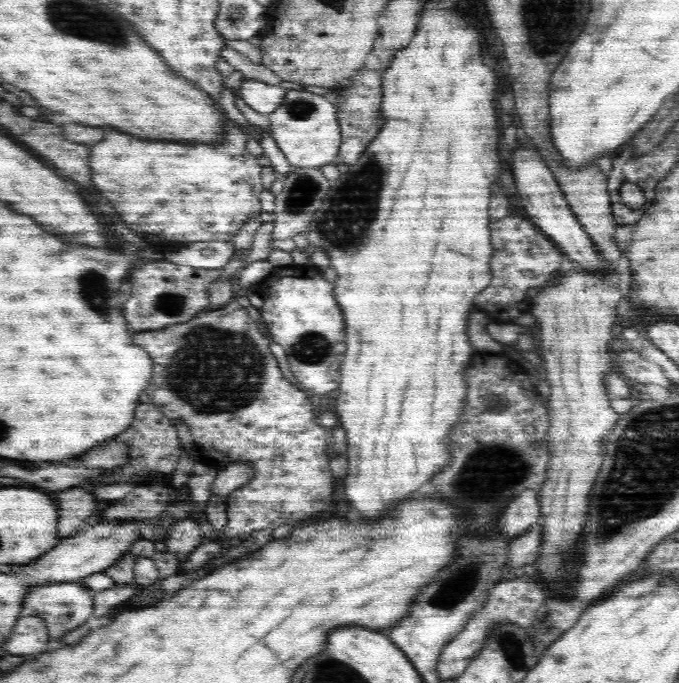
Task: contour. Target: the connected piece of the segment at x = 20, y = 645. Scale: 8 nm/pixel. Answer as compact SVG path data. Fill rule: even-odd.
M28 615L18 619L5 646L1 649L3 654L25 656L49 651L52 646L44 618Z

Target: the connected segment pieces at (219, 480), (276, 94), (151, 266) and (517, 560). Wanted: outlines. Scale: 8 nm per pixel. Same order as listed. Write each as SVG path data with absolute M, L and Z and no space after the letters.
M232 460L232 464L226 464L224 468L218 469L216 478L209 488L213 502L218 497L224 499L228 493L240 488L240 486L248 482L254 475L254 471L250 466L250 460Z
M244 77L240 89L240 98L250 108L264 115L274 112L282 104L286 92L284 87L280 85L269 84L257 79L248 79L248 77Z
M148 261L128 271L131 297L124 300L122 312L126 324L134 332L148 332L154 328L166 328L198 316L203 309L211 309L208 288L222 274L221 269L182 266L170 261Z
M542 522L535 525L532 530L526 531L525 535L519 536L518 540L514 540L514 544L510 544L508 548L508 562L512 568L522 570L524 565L532 565L537 559L539 548L542 546Z

